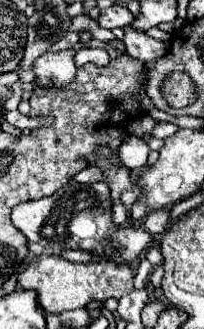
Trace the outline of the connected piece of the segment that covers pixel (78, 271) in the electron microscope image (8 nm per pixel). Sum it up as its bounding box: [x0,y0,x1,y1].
[19,255,133,313]

